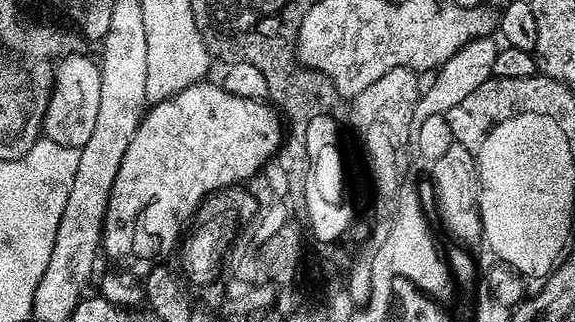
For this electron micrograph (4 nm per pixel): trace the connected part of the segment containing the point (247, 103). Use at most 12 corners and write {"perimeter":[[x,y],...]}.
{"perimeter":[[218,81],[154,103],[103,217],[120,267],[280,153],[276,107]]}

